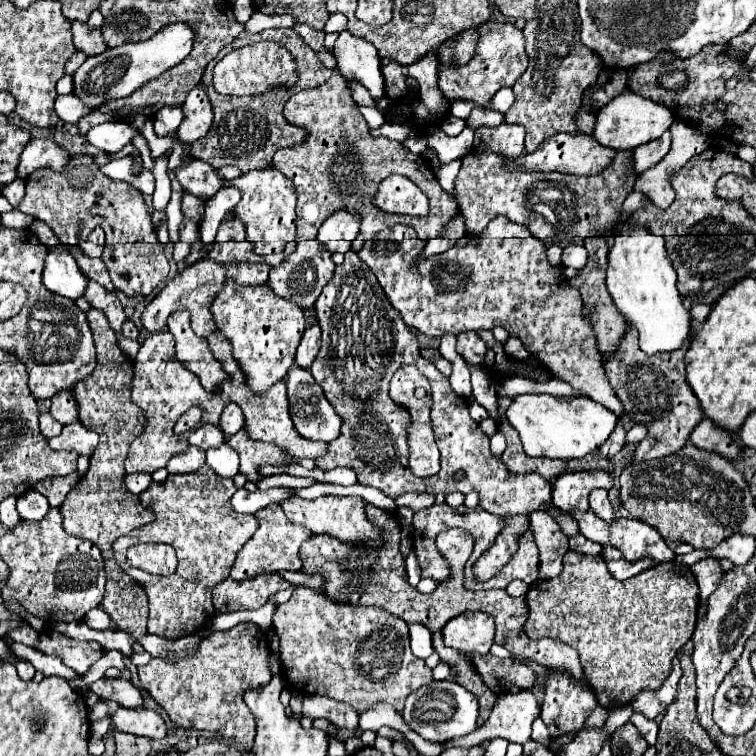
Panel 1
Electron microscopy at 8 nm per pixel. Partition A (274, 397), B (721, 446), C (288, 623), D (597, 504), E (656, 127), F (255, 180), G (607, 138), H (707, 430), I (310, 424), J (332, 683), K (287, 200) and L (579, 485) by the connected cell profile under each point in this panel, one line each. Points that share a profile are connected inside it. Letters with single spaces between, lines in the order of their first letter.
A
B H
C J
D
E G
F K
I
L

